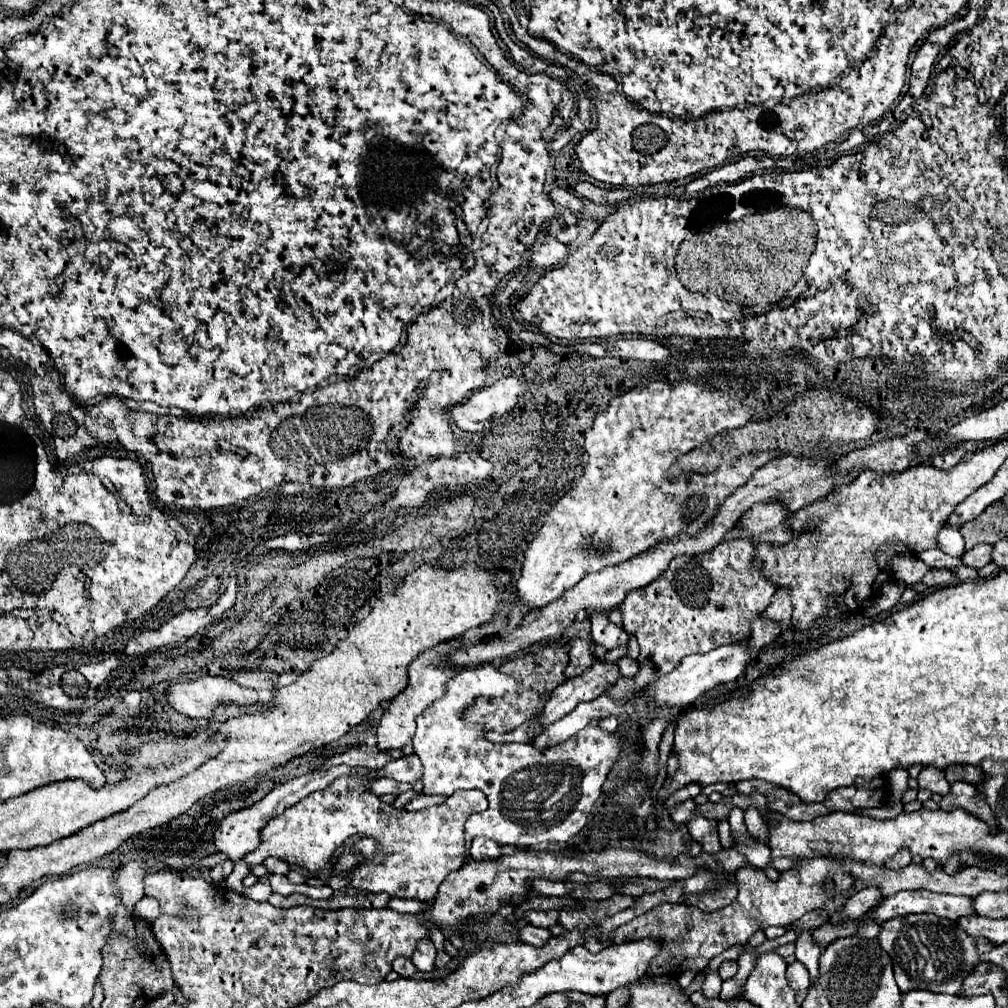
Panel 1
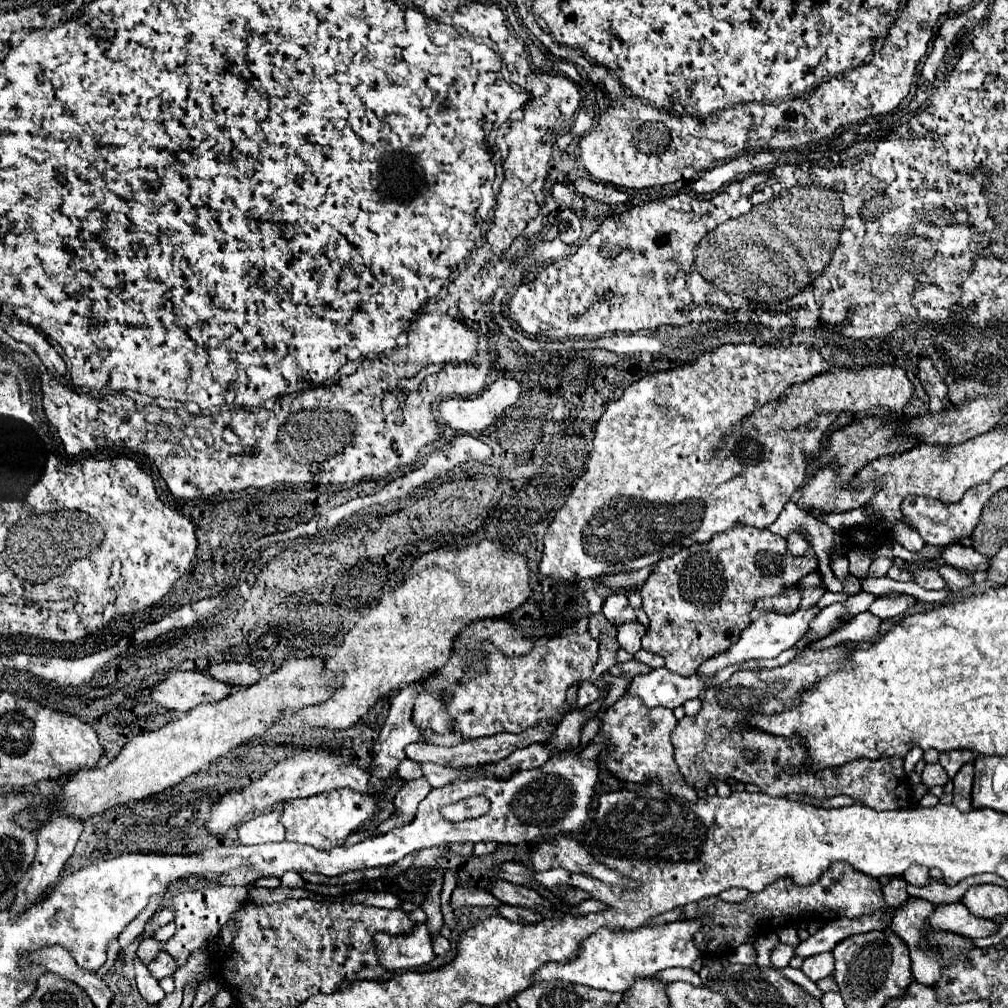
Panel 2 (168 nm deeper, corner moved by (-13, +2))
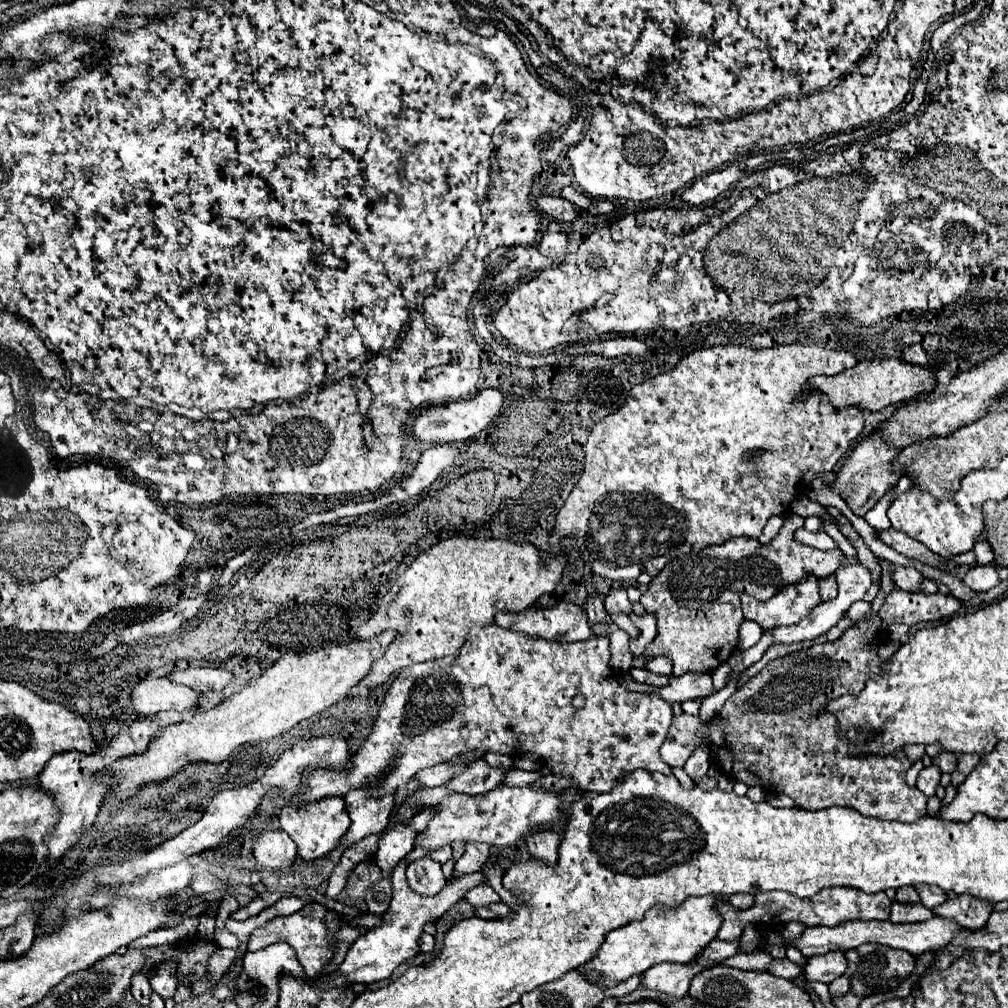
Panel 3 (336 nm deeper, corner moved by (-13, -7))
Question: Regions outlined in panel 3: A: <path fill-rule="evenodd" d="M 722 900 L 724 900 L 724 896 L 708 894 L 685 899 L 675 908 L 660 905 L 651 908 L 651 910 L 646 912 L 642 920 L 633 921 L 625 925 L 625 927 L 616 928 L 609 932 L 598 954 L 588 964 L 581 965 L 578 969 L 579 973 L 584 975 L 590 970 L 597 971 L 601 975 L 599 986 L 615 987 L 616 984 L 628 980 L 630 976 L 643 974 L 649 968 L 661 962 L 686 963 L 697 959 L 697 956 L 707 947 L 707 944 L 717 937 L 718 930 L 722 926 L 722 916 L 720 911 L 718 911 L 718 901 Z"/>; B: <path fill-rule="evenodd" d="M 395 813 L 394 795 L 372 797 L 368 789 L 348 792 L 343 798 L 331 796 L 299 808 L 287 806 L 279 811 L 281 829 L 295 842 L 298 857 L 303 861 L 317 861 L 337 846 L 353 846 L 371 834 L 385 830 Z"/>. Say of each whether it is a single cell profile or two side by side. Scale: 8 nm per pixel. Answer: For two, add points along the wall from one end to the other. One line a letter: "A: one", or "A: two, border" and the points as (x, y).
A: one
B: two, border (343, 798), (345, 811), (350, 822), (348, 829), (338, 839), (338, 845)

